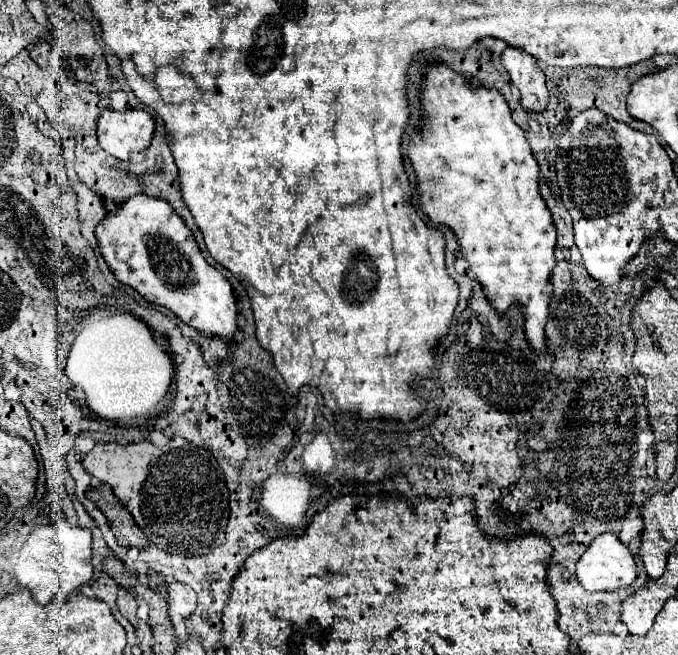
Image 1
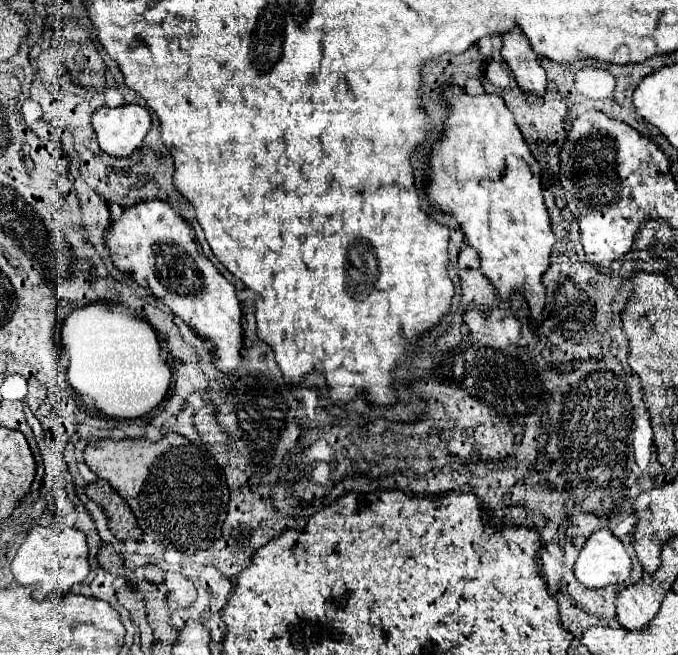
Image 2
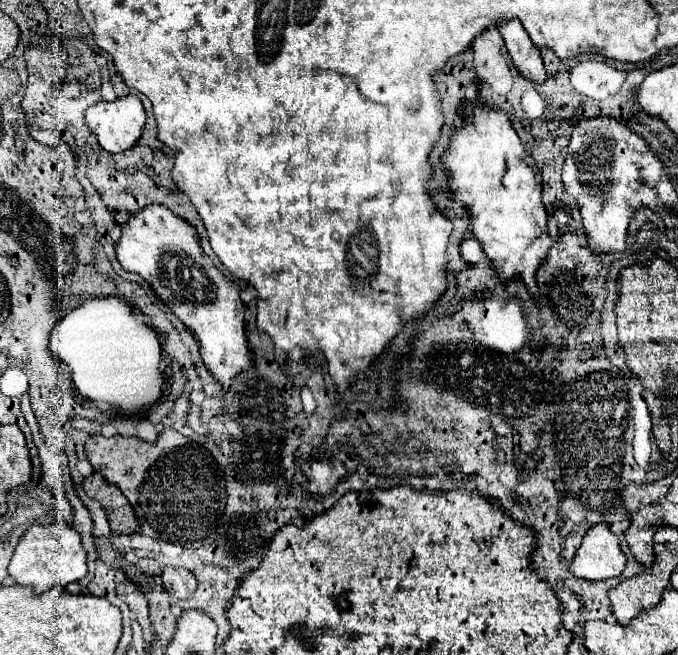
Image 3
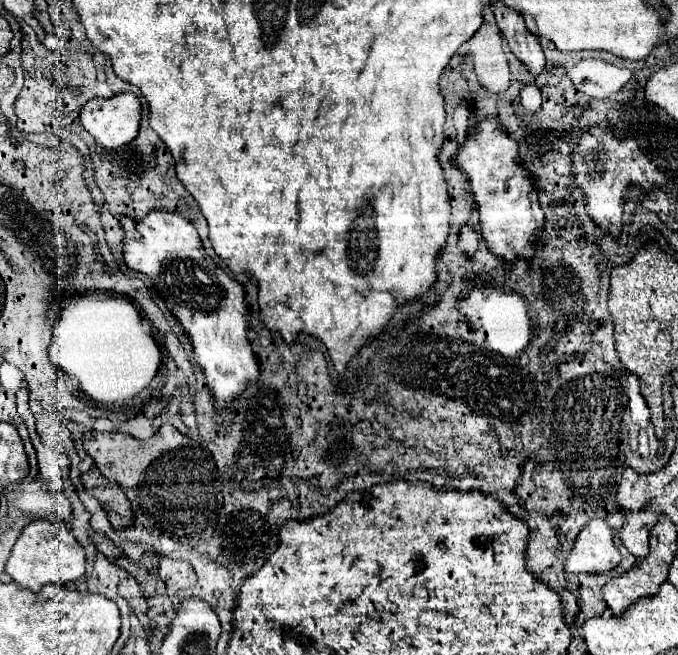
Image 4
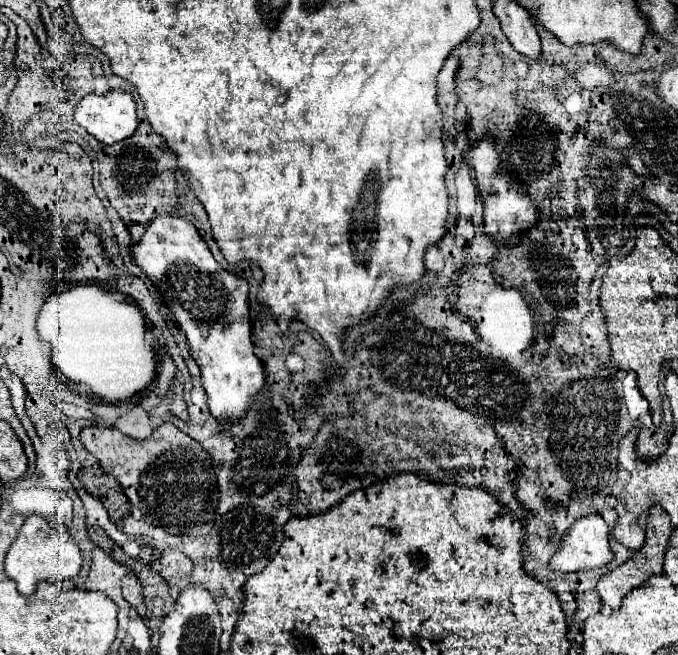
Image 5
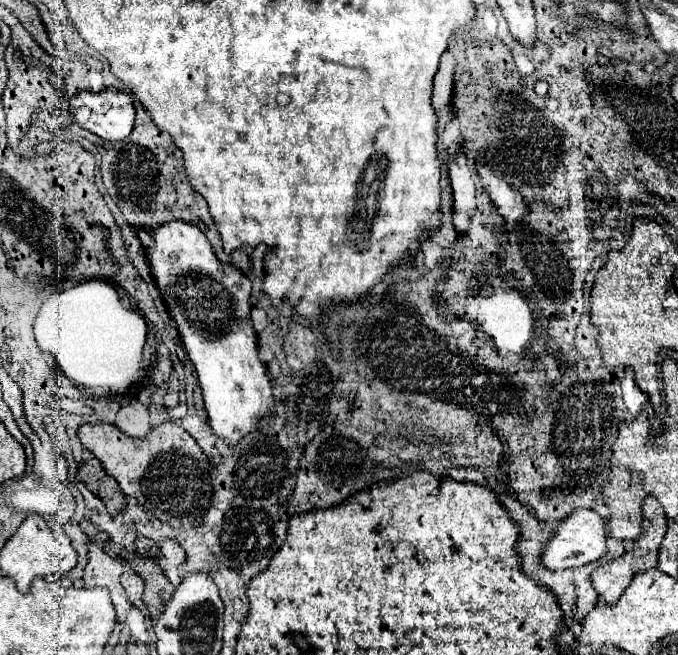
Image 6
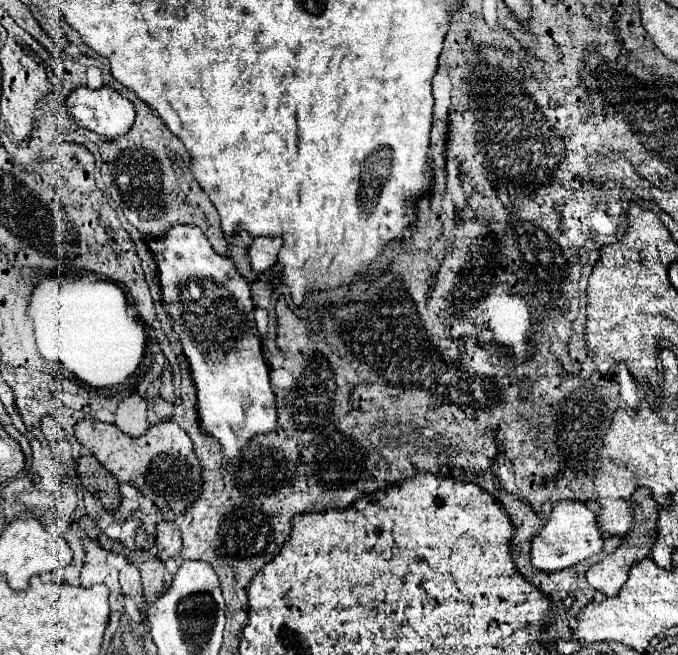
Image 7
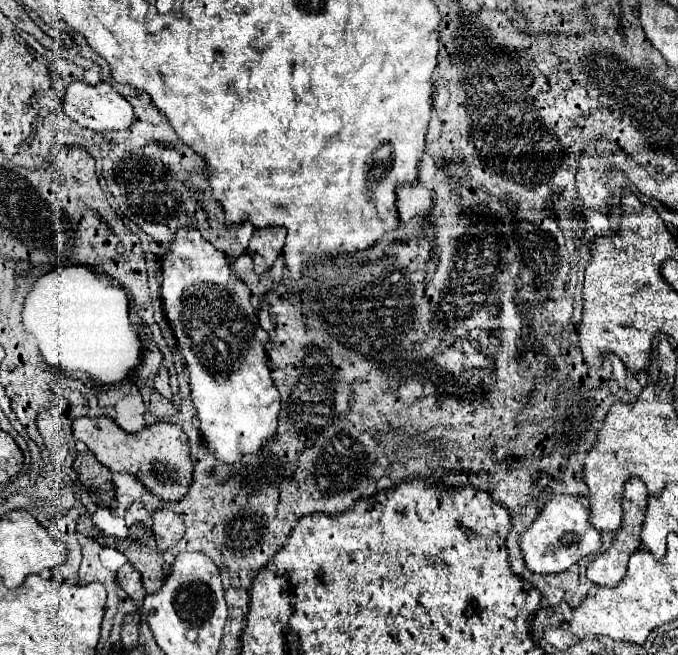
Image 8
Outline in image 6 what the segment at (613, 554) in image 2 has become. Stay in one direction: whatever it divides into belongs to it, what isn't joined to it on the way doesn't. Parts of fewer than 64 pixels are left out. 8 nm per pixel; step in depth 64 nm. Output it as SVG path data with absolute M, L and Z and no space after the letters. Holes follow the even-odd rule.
M576 510L566 520L560 522L556 536L548 540L548 544L542 550L540 564L548 570L566 570L566 568L578 568L588 562L596 562L606 554L606 520L600 518L594 510Z

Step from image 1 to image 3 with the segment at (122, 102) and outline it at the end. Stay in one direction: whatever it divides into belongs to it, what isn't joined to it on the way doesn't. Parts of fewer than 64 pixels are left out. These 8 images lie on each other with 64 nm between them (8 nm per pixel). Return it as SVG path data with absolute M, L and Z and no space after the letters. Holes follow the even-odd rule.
M122 78L122 82L118 82L118 84L100 84L100 92L102 96L102 100L104 101L113 101L115 100L118 96L116 95L116 90L120 92L122 88L129 88L131 90L136 89L136 88L130 88L130 86L126 86L126 82L124 82L124 78ZM124 84L124 86L122 86Z

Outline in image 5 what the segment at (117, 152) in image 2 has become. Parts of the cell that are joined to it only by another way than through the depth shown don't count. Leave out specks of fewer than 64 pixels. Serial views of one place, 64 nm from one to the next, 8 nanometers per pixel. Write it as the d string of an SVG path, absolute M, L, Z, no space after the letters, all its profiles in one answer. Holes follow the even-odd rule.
M114 90L106 96L88 94L76 106L74 118L84 130L106 146L130 138L138 126L134 96L122 90Z

